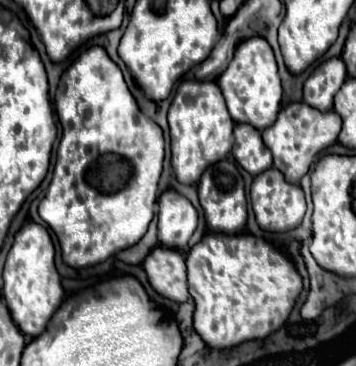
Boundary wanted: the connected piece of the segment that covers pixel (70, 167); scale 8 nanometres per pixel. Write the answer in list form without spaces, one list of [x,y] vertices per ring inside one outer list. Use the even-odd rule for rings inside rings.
[[[99,45],[89,47],[85,53],[81,53],[61,75],[57,95],[55,95],[55,109],[57,109],[63,135],[57,149],[57,163],[53,169],[51,185],[47,189],[47,195],[39,203],[39,215],[55,231],[61,245],[63,261],[71,267],[87,267],[87,265],[101,263],[113,253],[135,245],[145,235],[153,219],[157,183],[162,173],[165,139],[161,127],[153,119],[141,113],[135,97],[131,95],[123,79],[121,69],[109,59],[107,51]],[[91,165],[95,165],[95,175],[105,183],[117,185],[119,193],[109,193],[109,191],[117,191],[113,185],[99,187],[103,185],[101,181],[95,183],[95,179],[89,179],[87,175]]]

